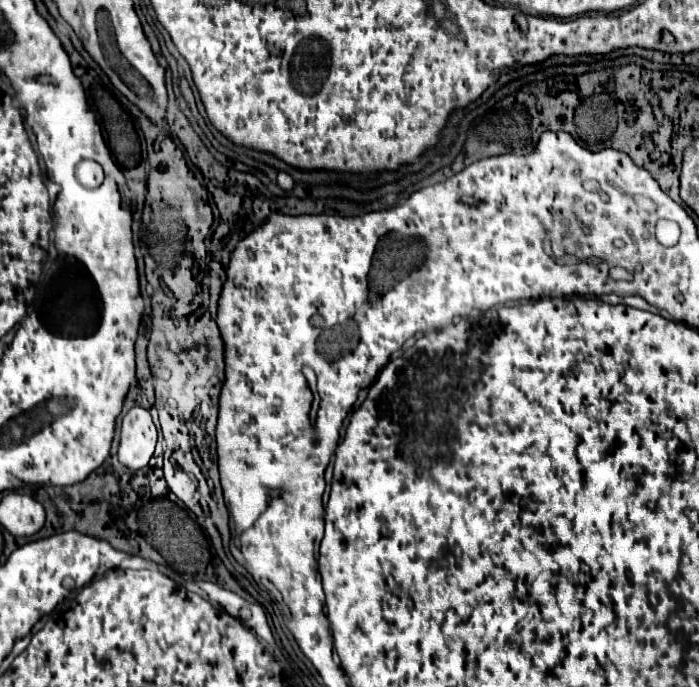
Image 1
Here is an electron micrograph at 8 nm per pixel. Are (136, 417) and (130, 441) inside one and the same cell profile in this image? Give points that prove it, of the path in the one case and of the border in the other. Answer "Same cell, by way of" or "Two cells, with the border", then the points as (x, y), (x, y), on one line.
Same cell, by way of (136, 430)

